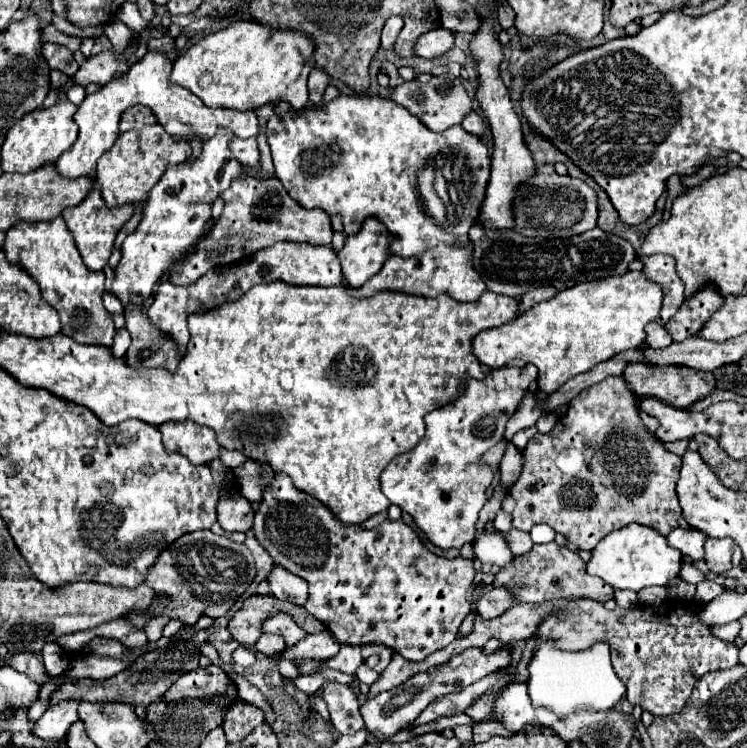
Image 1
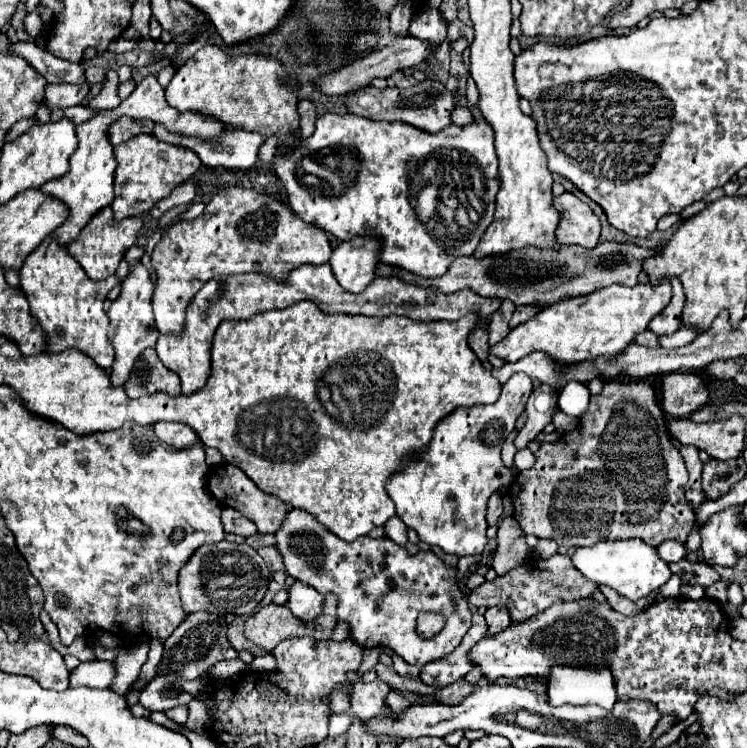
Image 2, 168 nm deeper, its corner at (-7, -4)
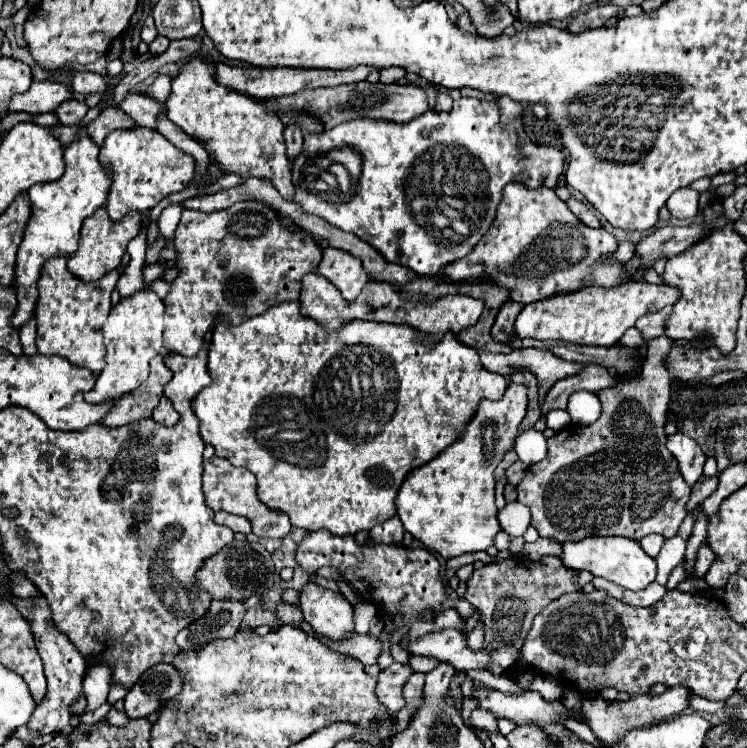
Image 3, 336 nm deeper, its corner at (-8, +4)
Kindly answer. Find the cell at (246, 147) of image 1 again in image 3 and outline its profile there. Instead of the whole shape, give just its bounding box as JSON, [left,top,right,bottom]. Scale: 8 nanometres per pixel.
[119,92,161,128]

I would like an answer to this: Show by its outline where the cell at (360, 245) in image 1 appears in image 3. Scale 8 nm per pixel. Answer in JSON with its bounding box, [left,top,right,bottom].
[315,246,369,302]

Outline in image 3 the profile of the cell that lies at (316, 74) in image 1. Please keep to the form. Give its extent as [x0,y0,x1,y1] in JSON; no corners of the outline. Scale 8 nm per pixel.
[285,126,303,160]

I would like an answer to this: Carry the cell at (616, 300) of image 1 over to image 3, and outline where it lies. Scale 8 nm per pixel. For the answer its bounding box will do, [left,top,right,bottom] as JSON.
[515,282,679,344]

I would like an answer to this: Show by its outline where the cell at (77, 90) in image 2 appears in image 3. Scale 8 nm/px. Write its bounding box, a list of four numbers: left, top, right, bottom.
[7,82,73,112]

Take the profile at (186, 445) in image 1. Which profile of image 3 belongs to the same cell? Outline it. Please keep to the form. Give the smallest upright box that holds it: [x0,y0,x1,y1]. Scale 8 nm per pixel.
[153,396,179,426]

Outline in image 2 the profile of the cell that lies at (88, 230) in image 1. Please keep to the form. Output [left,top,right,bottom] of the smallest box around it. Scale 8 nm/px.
[68,206,142,280]

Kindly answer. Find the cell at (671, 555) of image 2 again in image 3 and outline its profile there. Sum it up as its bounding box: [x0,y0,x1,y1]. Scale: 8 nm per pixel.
[639,534,663,558]

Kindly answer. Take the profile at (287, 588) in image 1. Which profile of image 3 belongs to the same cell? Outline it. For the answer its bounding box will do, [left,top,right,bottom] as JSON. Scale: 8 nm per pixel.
[301,582,355,640]

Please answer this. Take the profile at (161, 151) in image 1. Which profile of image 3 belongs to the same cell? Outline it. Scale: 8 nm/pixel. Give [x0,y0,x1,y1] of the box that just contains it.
[99,126,195,220]

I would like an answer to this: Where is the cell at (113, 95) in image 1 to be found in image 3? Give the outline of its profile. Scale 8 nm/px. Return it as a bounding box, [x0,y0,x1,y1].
[9,130,111,330]

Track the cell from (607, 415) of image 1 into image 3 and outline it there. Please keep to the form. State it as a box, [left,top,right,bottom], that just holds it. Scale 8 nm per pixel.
[517,336,691,542]

